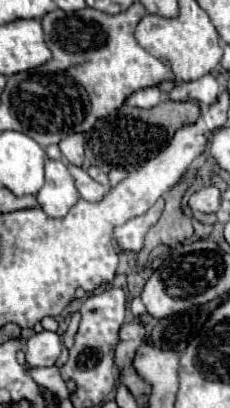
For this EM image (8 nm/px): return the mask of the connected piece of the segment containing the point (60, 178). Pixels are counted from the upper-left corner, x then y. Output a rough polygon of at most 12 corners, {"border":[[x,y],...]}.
{"border":[[45,161],[37,201],[49,217],[65,217],[79,191],[63,161]]}

